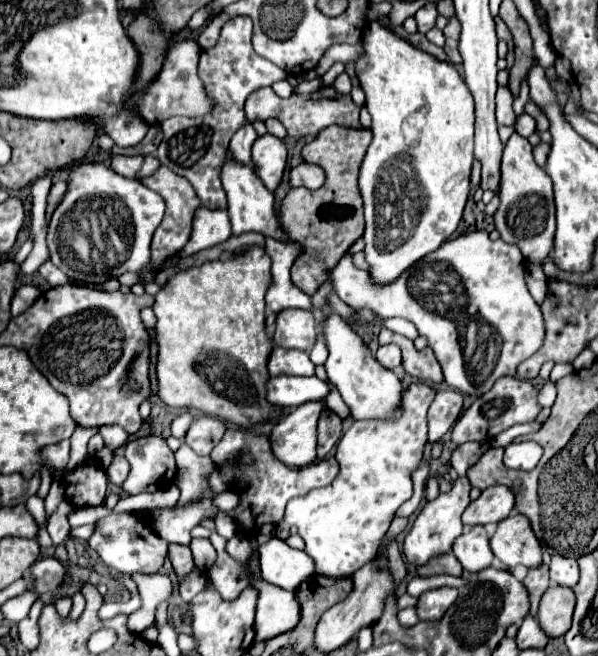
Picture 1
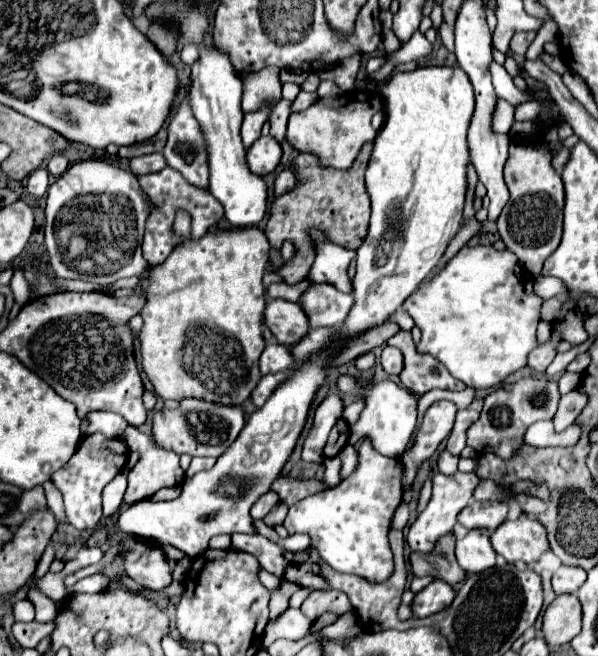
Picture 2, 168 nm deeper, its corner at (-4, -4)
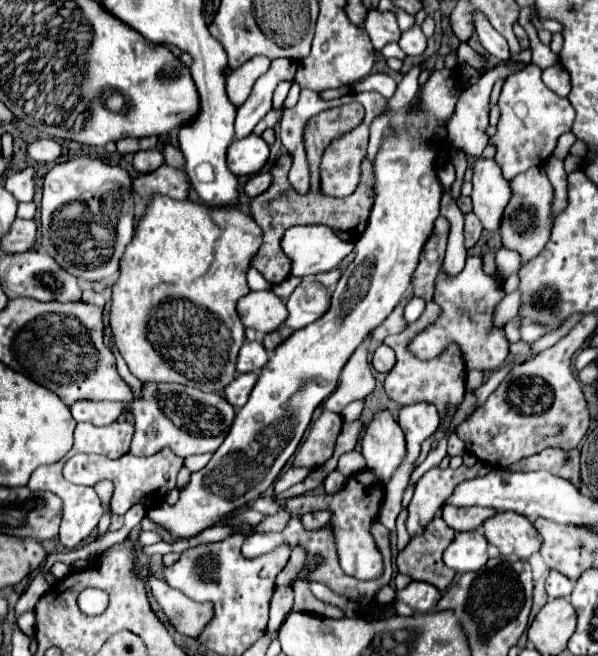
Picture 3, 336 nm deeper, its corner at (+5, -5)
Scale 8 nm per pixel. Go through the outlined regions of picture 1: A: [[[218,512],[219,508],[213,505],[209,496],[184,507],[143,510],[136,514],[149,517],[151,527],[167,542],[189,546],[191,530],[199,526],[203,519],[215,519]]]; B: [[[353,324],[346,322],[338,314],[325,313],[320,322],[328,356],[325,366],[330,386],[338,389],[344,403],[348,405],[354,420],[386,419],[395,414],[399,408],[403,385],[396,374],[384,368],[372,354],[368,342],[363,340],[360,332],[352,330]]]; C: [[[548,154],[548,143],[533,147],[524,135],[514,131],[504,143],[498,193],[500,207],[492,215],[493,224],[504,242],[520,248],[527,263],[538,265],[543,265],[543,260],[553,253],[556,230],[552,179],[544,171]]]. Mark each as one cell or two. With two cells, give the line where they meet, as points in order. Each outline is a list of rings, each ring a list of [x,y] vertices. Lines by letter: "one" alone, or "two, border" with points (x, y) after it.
A: one
B: one
C: two, border (533, 147), (533, 160), (543, 169)

